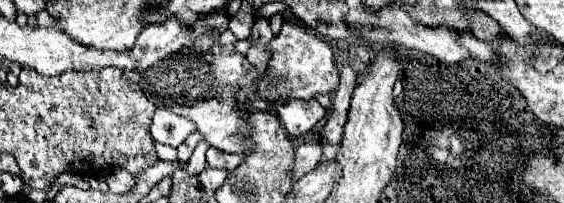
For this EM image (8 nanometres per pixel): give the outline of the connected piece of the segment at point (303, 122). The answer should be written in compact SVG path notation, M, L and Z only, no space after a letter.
M290 100L286 106L276 106L276 112L290 136L300 136L324 118L326 110L316 100Z

